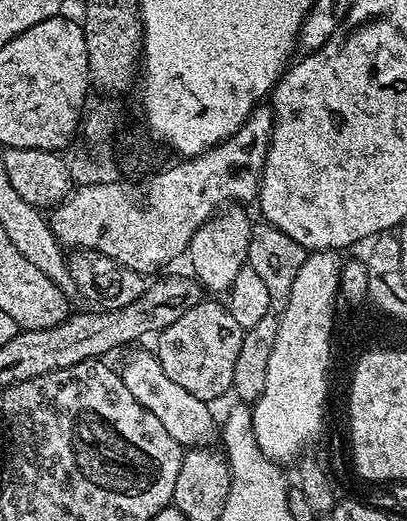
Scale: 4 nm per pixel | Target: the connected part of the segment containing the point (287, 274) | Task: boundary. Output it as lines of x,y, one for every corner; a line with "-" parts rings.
261,220
252,225
247,264
261,276
264,285
268,288
269,309
261,321
243,335
241,350
234,367
234,382
232,384
232,393
237,394
238,398
241,399
238,401
242,403
253,404
265,390
266,371
268,370
273,343
277,338
280,316
284,312
285,306
288,305
293,281
304,264
306,255
307,250
305,248
266,221

